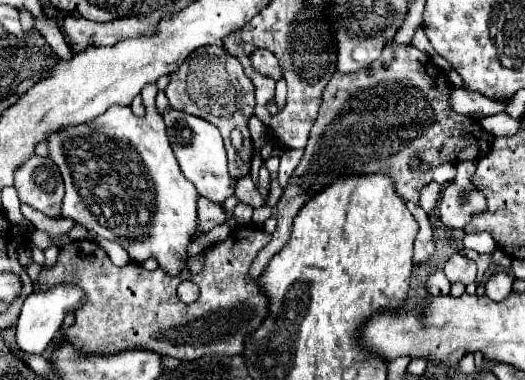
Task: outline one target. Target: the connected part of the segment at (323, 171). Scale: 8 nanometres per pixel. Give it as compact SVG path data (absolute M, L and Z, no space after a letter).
M396 42L388 44L384 48L380 60L370 64L368 68L362 68L360 72L354 74L342 74L336 72L332 80L328 82L324 90L324 102L320 106L318 120L314 122L310 130L310 140L304 148L304 156L300 164L296 166L294 174L290 176L284 194L280 202L276 204L276 232L272 234L272 240L266 248L262 248L256 256L256 260L250 266L250 278L258 278L266 264L272 260L274 254L278 254L284 244L290 238L292 230L292 220L300 212L300 208L316 196L324 186L336 182L338 178L344 176L364 176L364 174L388 174L392 178L392 184L396 188L396 194L402 200L418 202L420 190L432 182L432 170L442 164L458 164L462 160L480 160L488 156L490 146L494 136L488 134L474 118L470 116L460 116L448 106L448 96L450 96L450 84L444 72L434 68L434 62L428 54L416 50L414 46L400 46Z

